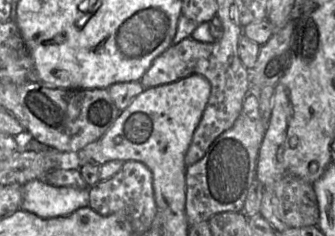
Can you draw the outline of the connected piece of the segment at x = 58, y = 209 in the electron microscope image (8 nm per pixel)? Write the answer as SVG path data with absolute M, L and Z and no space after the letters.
M33 179L23 185L21 209L41 218L67 216L88 204L88 189L58 187L40 179Z

